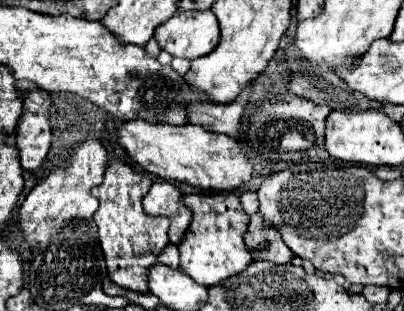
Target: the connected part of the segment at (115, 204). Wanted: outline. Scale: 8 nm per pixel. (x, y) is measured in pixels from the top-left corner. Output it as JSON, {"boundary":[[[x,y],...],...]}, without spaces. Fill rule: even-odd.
{"boundary":[[[113,158],[107,162],[103,184],[93,188],[93,196],[101,202],[93,218],[99,228],[99,242],[105,254],[107,274],[117,286],[135,292],[147,292],[149,268],[157,262],[155,256],[169,242],[167,216],[151,216],[143,212],[141,206],[141,200],[149,192],[151,184],[151,178],[143,170],[131,166],[123,158]]]}

